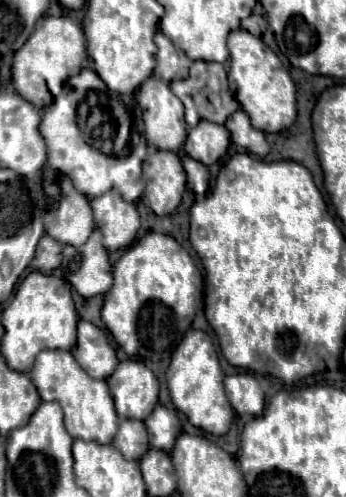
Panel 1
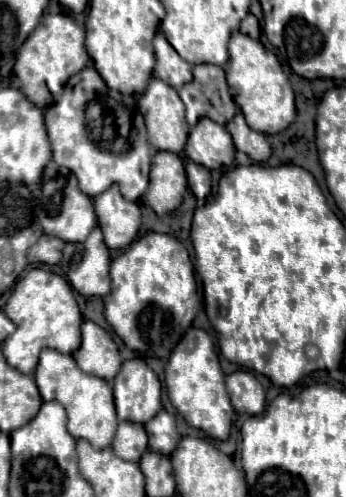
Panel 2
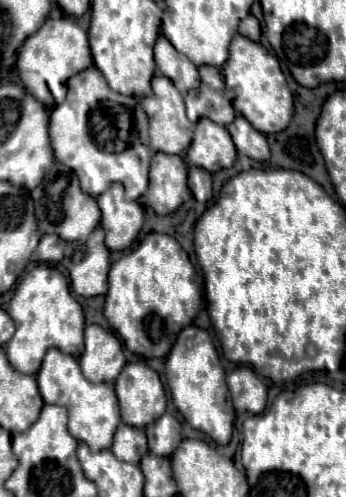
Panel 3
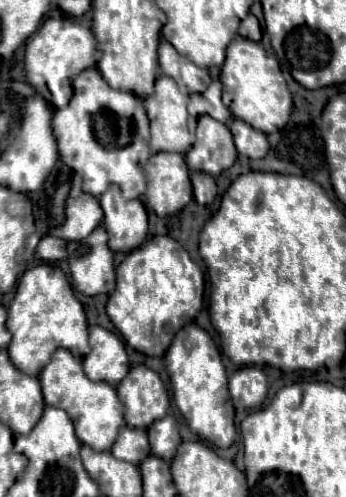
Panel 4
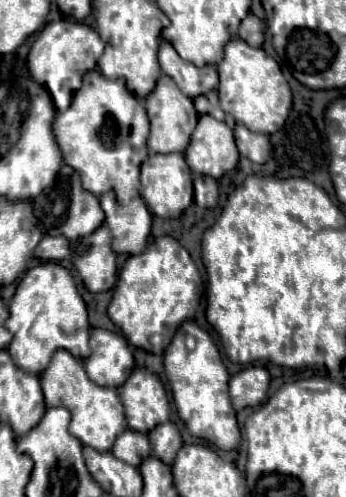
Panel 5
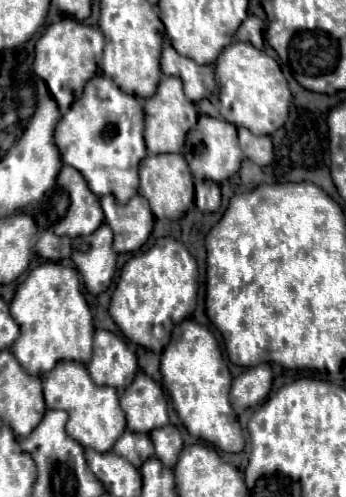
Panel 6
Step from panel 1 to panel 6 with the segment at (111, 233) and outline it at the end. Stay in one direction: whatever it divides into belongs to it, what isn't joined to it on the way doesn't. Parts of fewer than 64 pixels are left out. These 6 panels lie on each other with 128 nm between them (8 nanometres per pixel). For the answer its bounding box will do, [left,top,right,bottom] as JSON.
[102,194,154,252]

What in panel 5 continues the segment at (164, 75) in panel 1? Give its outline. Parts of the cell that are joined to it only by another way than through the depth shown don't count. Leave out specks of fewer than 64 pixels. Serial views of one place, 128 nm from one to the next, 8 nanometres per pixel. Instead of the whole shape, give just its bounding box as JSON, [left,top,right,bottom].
[158,42,218,98]

